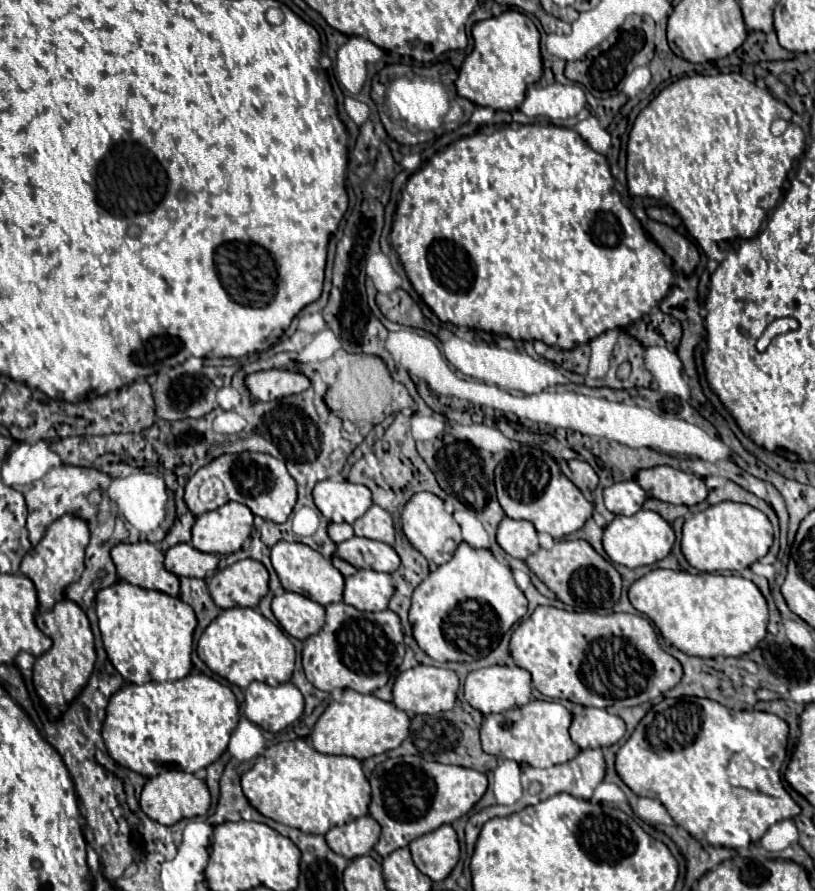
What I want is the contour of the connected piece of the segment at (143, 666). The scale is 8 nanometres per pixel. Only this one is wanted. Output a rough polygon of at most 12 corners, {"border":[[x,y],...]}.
{"border":[[118,581],[96,593],[126,683],[190,673],[196,615]]}

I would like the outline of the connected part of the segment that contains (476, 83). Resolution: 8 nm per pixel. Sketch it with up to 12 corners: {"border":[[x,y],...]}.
{"border":[[520,11],[478,21],[456,91],[494,111],[542,77],[540,33]]}

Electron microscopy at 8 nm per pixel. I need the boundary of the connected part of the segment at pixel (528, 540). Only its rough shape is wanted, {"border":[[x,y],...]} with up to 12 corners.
{"border":[[504,517],[498,545],[516,559],[540,549],[530,521]]}

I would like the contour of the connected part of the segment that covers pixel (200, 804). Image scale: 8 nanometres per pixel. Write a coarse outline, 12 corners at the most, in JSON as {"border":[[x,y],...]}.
{"border":[[192,773],[148,779],[140,807],[174,825],[206,815],[210,791]]}

